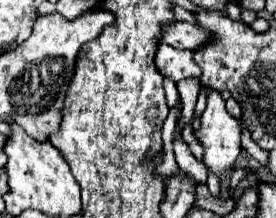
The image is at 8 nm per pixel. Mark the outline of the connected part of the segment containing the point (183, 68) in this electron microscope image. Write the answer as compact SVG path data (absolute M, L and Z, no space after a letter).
M164 42L158 46L156 66L158 66L158 72L160 72L164 78L170 78L170 80L174 80L174 82L180 82L182 78L200 78L200 68L198 68L198 64L194 64L194 54L192 54L192 52L186 52L186 50L170 48L170 46L164 44Z

